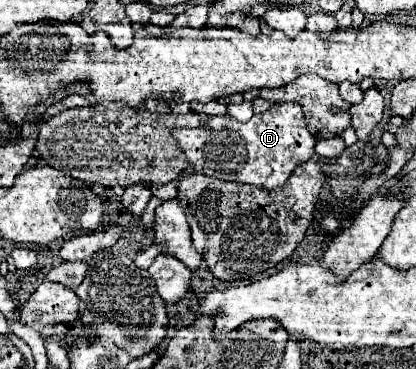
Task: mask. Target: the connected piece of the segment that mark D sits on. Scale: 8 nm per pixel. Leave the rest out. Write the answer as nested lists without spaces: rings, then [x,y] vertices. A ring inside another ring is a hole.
[[[297,102],[273,104],[267,112],[255,114],[249,122],[239,122],[229,114],[211,116],[205,120],[205,126],[193,130],[179,128],[173,130],[173,136],[197,172],[227,182],[261,186],[265,190],[283,186],[291,172],[315,154],[315,136],[307,130],[303,110]]]

